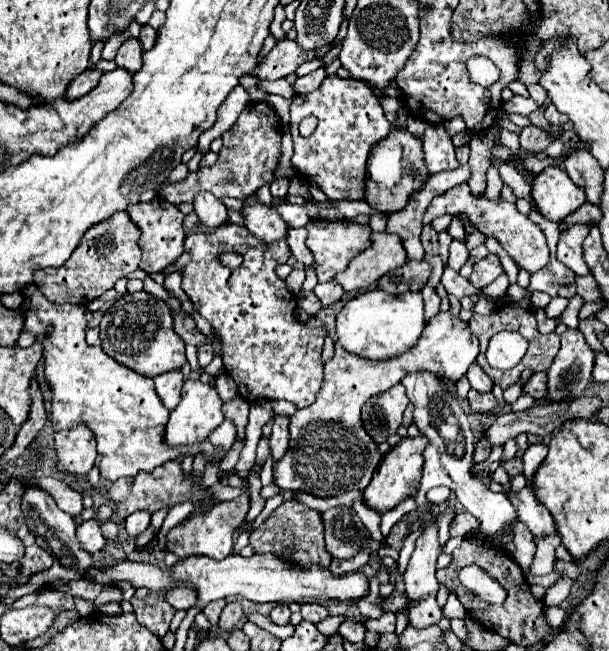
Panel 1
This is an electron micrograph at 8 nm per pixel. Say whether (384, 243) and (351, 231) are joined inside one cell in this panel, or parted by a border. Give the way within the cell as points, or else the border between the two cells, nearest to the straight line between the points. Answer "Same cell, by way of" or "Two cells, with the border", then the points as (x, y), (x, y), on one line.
Two cells, with the border (334, 279), (339, 272), (347, 268), (349, 262), (359, 252), (362, 252), (372, 244), (372, 231)

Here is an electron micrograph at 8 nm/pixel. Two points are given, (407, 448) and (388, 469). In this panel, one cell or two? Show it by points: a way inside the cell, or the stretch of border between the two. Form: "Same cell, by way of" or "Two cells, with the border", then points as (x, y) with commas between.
Same cell, by way of (400, 461)

